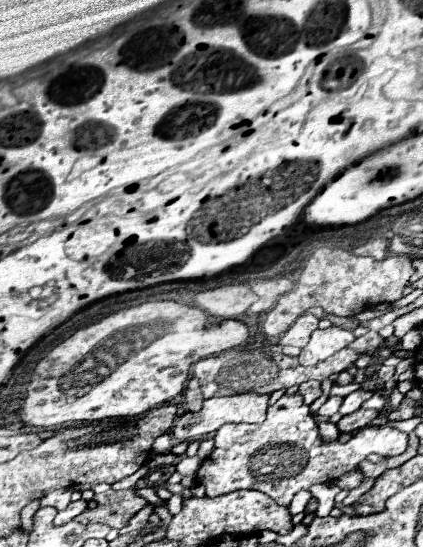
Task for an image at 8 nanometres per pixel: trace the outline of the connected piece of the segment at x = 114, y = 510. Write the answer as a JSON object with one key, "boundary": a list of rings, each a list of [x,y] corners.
{"boundary":[[[130,487],[126,491],[106,491],[100,495],[94,495],[98,501],[96,509],[86,509],[76,517],[78,523],[82,525],[94,525],[94,523],[104,523],[108,527],[120,529],[122,525],[128,523],[136,511],[140,511],[148,501],[140,495],[136,495],[136,489]]]}

